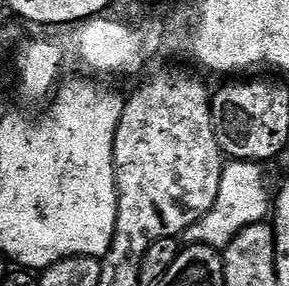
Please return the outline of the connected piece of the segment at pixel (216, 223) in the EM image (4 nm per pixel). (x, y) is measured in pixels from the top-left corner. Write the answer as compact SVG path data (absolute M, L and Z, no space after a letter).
M230 160L222 166L220 191L211 211L184 230L181 239L185 245L207 245L224 249L239 231L262 224L271 211L271 195L267 193L262 166L258 162Z

